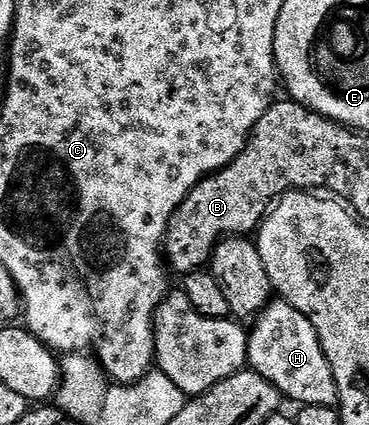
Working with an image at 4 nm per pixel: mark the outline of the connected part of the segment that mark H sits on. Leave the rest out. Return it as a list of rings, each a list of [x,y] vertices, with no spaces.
[[[282,298],[272,299],[255,317],[253,327],[247,337],[247,363],[250,371],[261,374],[261,378],[270,382],[286,399],[288,396],[289,399],[296,400],[296,405],[312,404],[326,408],[335,408],[338,405],[339,391],[333,378],[333,370],[329,366],[329,358],[325,358],[325,350],[321,346],[321,338],[317,338],[317,330],[313,330],[313,322],[309,322],[309,318],[301,314],[301,310]]]

